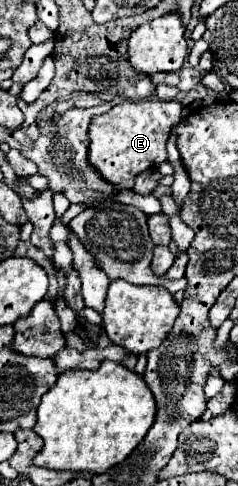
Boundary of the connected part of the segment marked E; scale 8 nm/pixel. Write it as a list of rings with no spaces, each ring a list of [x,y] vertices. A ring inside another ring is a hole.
[[[124,101],[104,115],[96,115],[88,127],[88,161],[112,185],[132,189],[140,173],[158,167],[166,159],[166,141],[174,125],[180,123],[182,105],[178,101]]]

